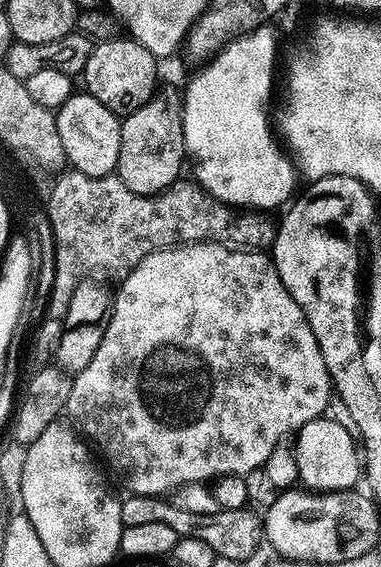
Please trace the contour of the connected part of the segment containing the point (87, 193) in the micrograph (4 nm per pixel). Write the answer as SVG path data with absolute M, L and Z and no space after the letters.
M71 169L59 175L45 196L45 210L55 238L56 255L56 277L48 297L46 314L51 317L66 315L73 289L80 279L88 273L95 273L98 267L122 272L136 267L146 255L160 251L162 247L177 247L184 243L226 243L239 249L270 249L275 246L277 223L270 219L270 214L256 209L238 211L234 206L215 199L198 182L183 182L175 182L160 195L138 195L128 189L115 173L105 177L89 177Z

